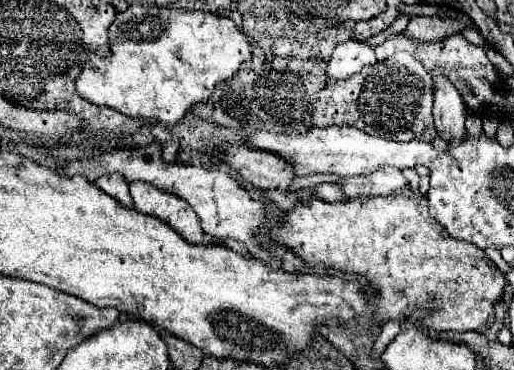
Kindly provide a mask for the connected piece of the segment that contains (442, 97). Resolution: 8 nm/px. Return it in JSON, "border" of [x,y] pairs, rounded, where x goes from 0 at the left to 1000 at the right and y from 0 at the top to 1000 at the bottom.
{"border":[[[842,192],[846,219],[846,284],[842,284],[842,316],[850,359],[866,376],[893,376],[905,365],[905,311],[909,284],[901,278],[901,262],[893,262],[889,235],[870,219],[870,208],[858,192]]]}

